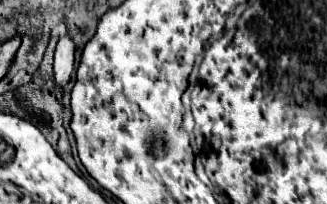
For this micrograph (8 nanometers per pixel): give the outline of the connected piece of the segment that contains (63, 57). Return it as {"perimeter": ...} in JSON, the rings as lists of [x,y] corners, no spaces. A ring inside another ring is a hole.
{"perimeter":[[[64,34],[58,40],[56,46],[56,58],[54,58],[54,76],[56,76],[56,84],[64,86],[74,70],[74,52],[76,52],[76,44],[72,42],[72,38],[68,34]]]}

